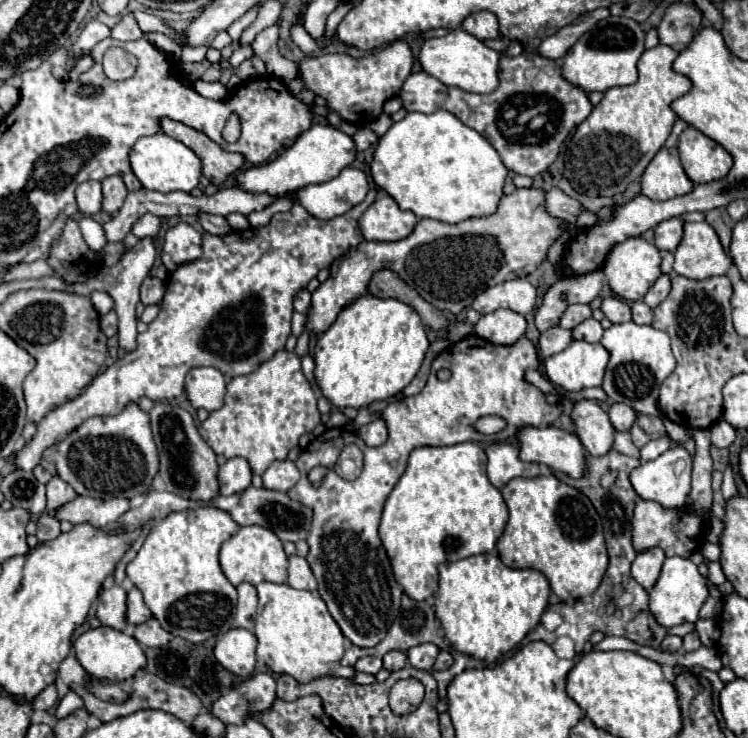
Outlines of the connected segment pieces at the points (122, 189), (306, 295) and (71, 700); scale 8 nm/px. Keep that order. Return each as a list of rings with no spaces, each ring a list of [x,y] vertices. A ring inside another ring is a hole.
[[[120,173],[116,175],[110,175],[102,181],[102,193],[104,193],[104,205],[102,205],[102,211],[118,211],[128,195],[128,187],[122,179]]]
[[[302,289],[296,297],[294,297],[294,309],[298,313],[306,313],[308,311],[308,305],[310,305],[310,291],[308,289]]]
[[[70,691],[70,693],[68,693],[68,695],[58,703],[56,717],[58,717],[58,719],[62,719],[62,717],[70,715],[72,711],[76,711],[76,709],[80,709],[80,707],[84,707],[84,701],[82,701],[74,691]]]

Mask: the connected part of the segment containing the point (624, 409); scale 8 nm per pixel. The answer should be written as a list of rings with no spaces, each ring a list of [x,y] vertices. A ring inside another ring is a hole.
[[[614,403],[610,407],[610,421],[614,425],[614,429],[618,431],[628,431],[632,425],[634,425],[634,419],[640,415],[636,409],[632,409],[630,405],[626,403]]]

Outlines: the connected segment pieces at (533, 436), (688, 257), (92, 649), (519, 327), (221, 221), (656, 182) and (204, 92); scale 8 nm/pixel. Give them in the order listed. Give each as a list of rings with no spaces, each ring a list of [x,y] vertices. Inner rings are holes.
[[[524,425],[516,433],[522,461],[546,463],[554,471],[578,477],[584,471],[584,447],[574,433],[562,431],[554,425],[532,427]]]
[[[706,221],[684,223],[684,237],[674,255],[674,271],[692,281],[726,275],[732,265],[716,231]]]
[[[96,627],[96,629],[88,629],[86,633],[82,633],[76,641],[74,641],[74,653],[76,659],[80,661],[80,665],[88,671],[88,675],[96,677],[96,679],[108,679],[108,681],[126,681],[130,679],[138,669],[142,669],[146,665],[146,655],[140,649],[138,641],[122,631],[110,629],[110,627]]]
[[[498,309],[486,315],[480,315],[478,323],[472,325],[476,335],[494,343],[494,345],[512,345],[526,331],[526,319],[510,309]]]
[[[198,213],[198,223],[202,225],[204,231],[212,235],[226,235],[230,233],[230,225],[222,215],[210,215],[210,213]]]
[[[660,149],[658,155],[650,161],[642,175],[642,195],[652,201],[668,201],[680,195],[686,195],[694,189],[694,183],[684,173],[678,149]]]
[[[198,79],[198,81],[192,83],[192,87],[194,87],[202,97],[208,97],[208,99],[214,99],[214,101],[224,99],[224,97],[228,95],[228,87],[222,85],[220,81],[216,81],[216,83],[208,83],[208,81]]]

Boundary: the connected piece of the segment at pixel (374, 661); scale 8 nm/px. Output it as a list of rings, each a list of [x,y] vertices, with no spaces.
[[[362,657],[356,661],[356,671],[364,671],[364,673],[372,673],[376,675],[382,669],[382,659],[380,657]]]

